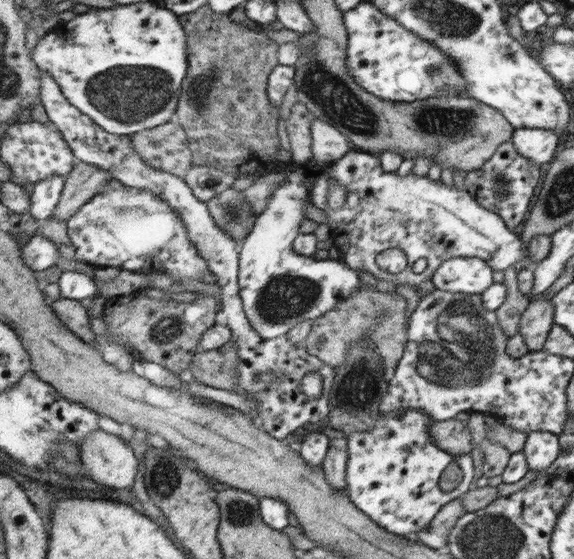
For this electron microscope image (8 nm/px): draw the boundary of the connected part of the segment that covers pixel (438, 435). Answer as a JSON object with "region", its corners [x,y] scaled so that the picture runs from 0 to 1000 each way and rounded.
{"region":[[[800,750],[751,751],[749,780],[786,814],[821,812],[828,800],[814,755]]]}

